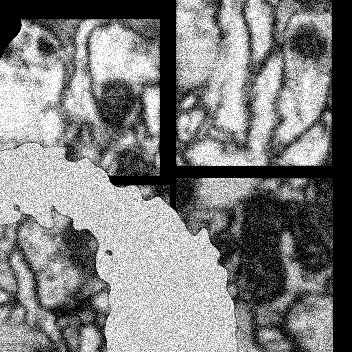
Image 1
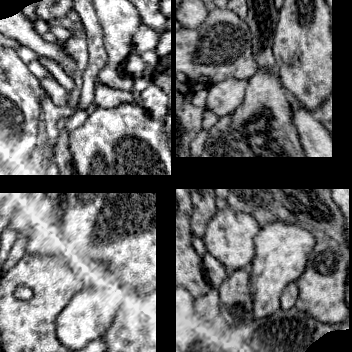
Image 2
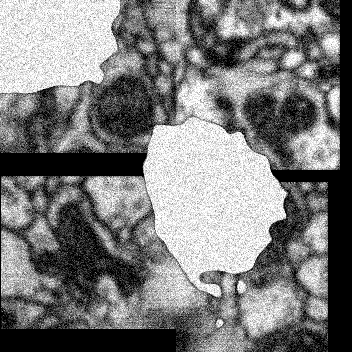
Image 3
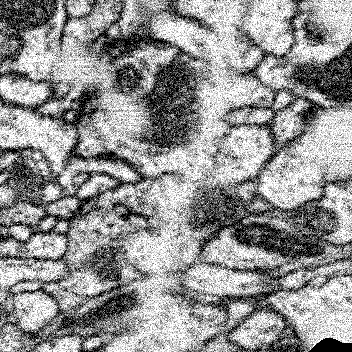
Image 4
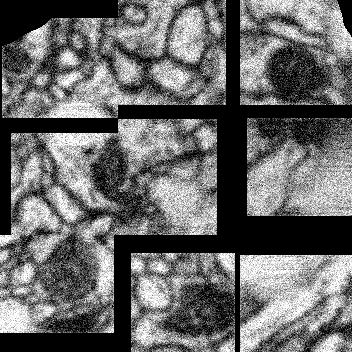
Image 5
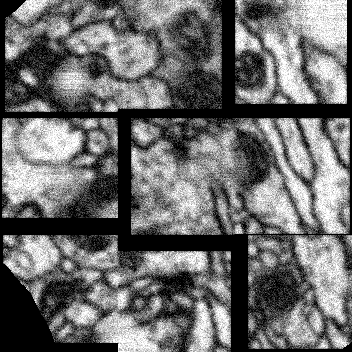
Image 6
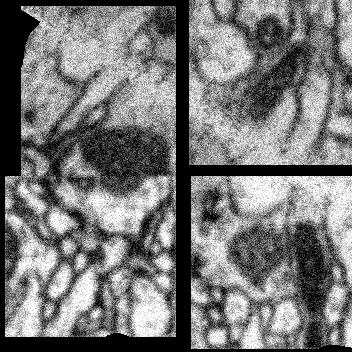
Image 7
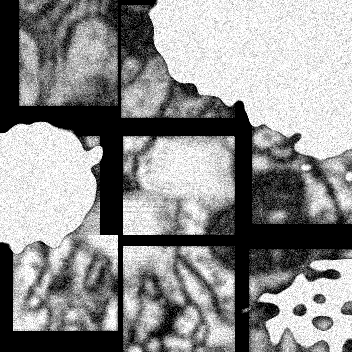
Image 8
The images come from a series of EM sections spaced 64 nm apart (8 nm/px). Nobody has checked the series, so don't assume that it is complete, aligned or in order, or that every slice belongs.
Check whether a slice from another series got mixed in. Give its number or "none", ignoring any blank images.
none

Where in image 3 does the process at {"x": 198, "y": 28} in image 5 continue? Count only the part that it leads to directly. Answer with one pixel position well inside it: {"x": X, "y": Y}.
{"x": 122, "y": 198}

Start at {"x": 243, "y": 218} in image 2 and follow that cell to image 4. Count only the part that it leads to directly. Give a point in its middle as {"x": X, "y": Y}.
{"x": 247, "y": 148}

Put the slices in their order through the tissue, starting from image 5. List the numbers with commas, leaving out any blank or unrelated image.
5, 2, 7, 4, 8, 1, 6, 3

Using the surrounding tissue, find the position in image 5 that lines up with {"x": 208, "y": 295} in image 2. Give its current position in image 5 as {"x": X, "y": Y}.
{"x": 199, "y": 146}

